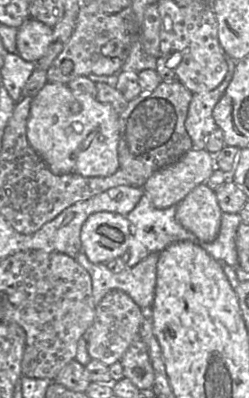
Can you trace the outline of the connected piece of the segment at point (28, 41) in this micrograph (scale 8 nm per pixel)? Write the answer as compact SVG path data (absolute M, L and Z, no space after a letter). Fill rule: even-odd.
M28 19L17 28L17 54L25 61L36 63L40 60L52 41L53 27Z

